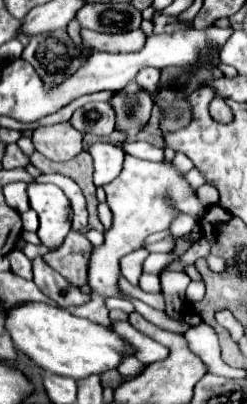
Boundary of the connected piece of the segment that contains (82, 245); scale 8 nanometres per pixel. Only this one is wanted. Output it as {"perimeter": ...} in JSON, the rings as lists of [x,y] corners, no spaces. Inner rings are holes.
{"perimeter":[[[71,231],[63,245],[57,251],[43,255],[43,261],[59,271],[71,285],[85,285],[87,283],[87,257],[91,255],[93,245],[83,239],[81,233]]]}

